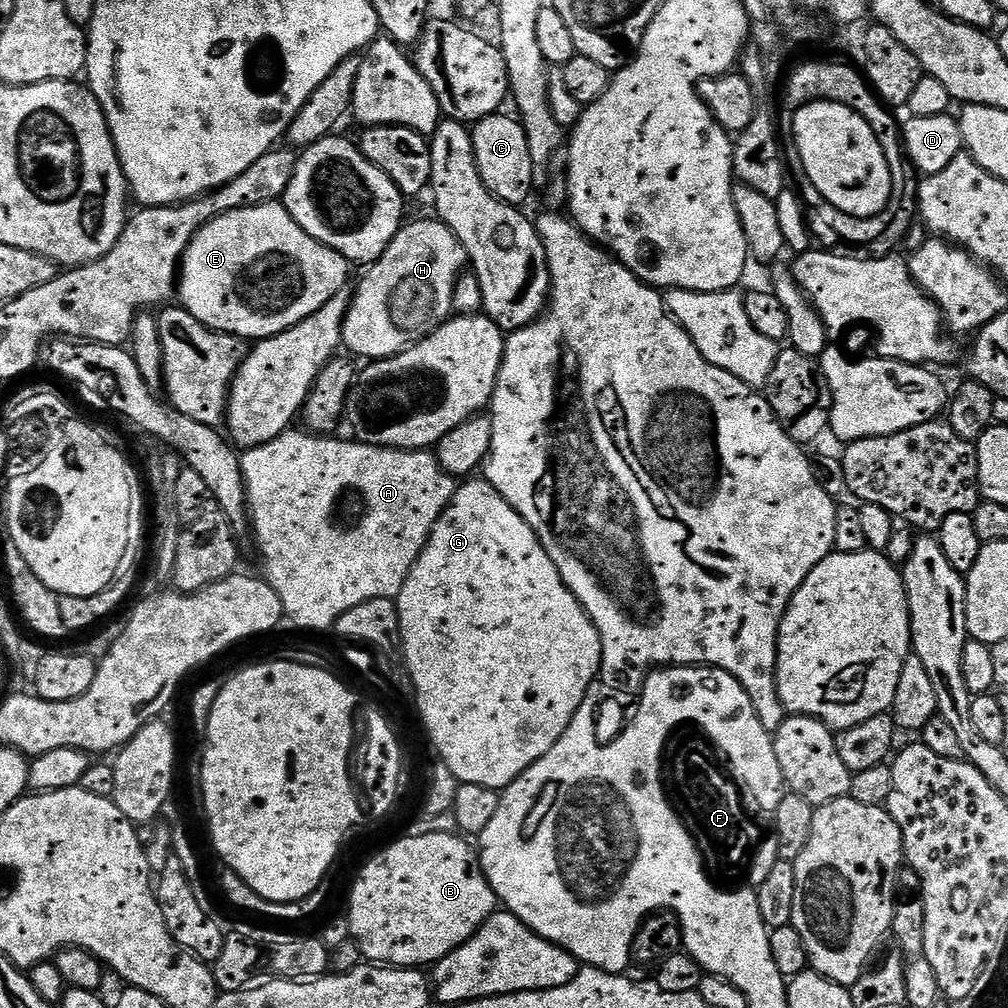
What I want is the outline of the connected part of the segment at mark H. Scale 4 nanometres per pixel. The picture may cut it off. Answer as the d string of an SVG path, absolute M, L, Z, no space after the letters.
M431 218L432 220L416 220L405 223L398 230L398 234L390 242L390 246L386 246L386 250L376 259L376 262L369 265L369 268L364 278L361 280L359 286L355 287L353 291L353 298L351 306L348 308L347 314L344 316L343 334L341 336L341 343L347 347L350 346L351 350L358 356L362 356L364 360L392 360L398 355L399 352L405 352L409 346L418 343L419 340L429 336L433 330L440 328L445 322L453 315L452 299L454 298L454 286L458 282L458 278L465 271L468 264L468 255L462 246L462 242L450 231L449 228L443 224L438 218Z

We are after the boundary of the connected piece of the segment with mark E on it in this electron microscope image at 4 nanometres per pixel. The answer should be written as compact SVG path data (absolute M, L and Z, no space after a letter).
M283 203L250 204L230 210L196 231L180 261L178 300L207 328L239 336L248 342L259 342L285 332L322 310L322 306L349 283L348 268L350 261L306 234Z

